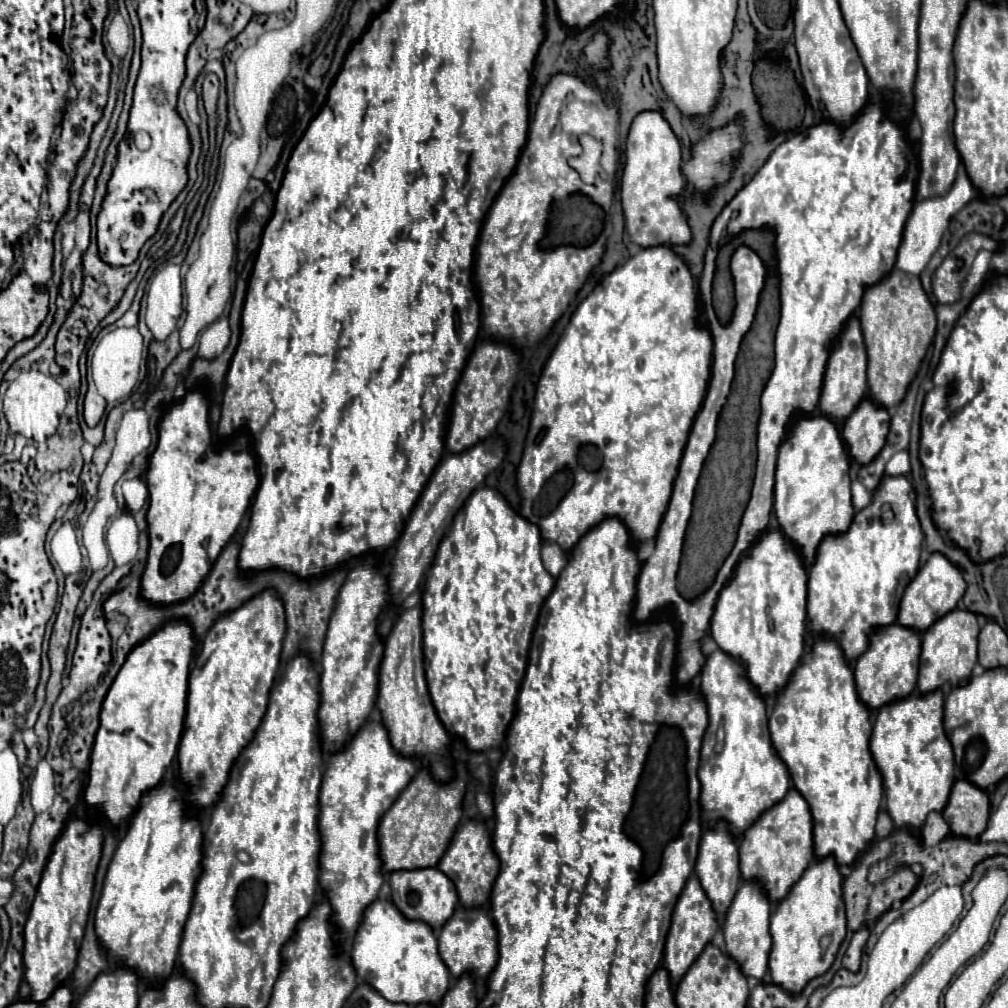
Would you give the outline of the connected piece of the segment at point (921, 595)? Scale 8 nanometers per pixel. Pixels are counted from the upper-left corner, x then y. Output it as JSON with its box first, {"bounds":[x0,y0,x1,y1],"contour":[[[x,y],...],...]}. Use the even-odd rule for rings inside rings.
{"bounds":[898,552,966,630],"contour":[[[938,552],[928,558],[928,564],[918,570],[914,580],[908,584],[902,602],[900,602],[900,614],[898,614],[898,624],[912,628],[912,630],[928,630],[940,616],[946,616],[952,608],[956,608],[958,600],[964,596],[966,582],[962,578],[962,572],[950,564],[944,556]]]}

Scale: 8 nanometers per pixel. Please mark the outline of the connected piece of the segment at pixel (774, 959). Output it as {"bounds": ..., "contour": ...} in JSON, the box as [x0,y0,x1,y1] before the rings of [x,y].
{"bounds":[768,858,846,996],"contour":[[[832,858],[814,860],[804,872],[804,876],[792,886],[788,896],[780,904],[776,904],[770,916],[770,934],[772,934],[772,950],[770,950],[768,966],[770,966],[772,984],[780,986],[786,994],[792,996],[800,994],[812,978],[822,976],[832,966],[836,952],[846,936],[846,906],[842,898],[842,874]]]}

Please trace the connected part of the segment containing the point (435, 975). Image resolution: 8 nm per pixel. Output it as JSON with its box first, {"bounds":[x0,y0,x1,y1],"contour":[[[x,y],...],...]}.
{"bounds":[350,900,452,1006],"contour":[[[376,900],[366,908],[364,920],[352,940],[350,960],[358,978],[392,1004],[440,1006],[452,980],[438,956],[434,930],[418,920],[406,920],[390,900]]]}

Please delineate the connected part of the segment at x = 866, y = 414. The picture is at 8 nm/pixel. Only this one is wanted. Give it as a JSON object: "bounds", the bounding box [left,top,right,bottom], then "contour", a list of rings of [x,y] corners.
{"bounds":[842,400,890,466],"contour":[[[862,400],[842,426],[842,440],[852,460],[860,466],[872,462],[886,442],[890,416],[884,408]]]}

